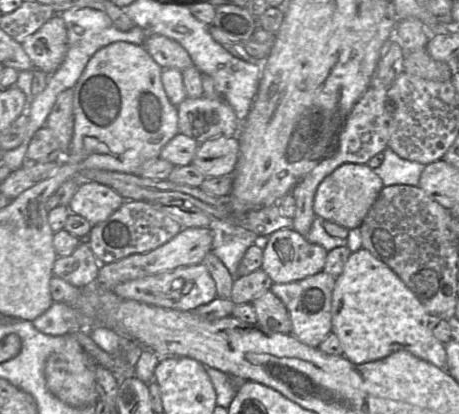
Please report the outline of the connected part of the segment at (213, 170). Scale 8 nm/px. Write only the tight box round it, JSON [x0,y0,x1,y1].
[192,136,239,176]

